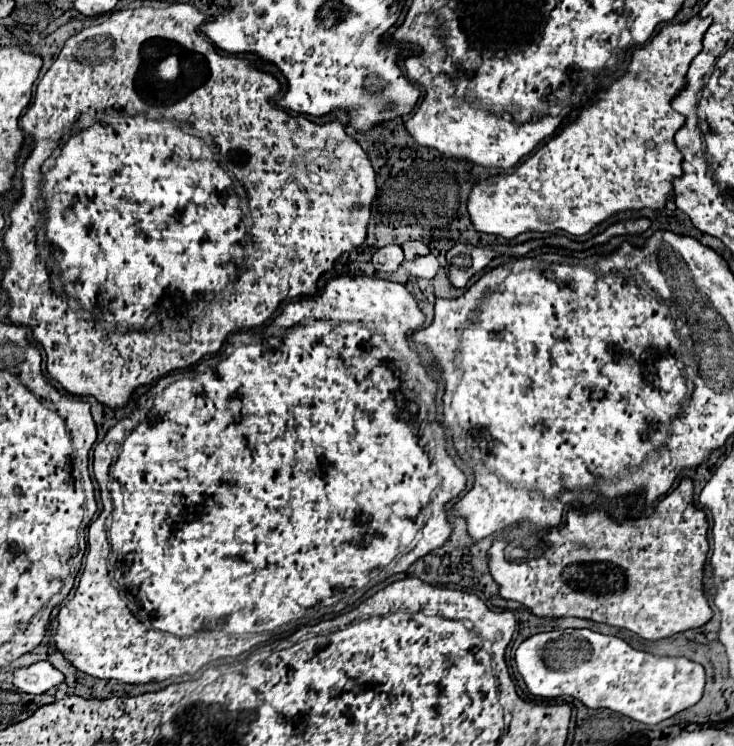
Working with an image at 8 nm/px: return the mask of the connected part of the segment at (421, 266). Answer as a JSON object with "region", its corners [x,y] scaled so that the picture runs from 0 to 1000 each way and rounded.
{"region":[[[591,342],[569,345],[569,350],[550,350],[548,358],[553,358],[564,371],[589,374],[597,366],[597,347]]]}

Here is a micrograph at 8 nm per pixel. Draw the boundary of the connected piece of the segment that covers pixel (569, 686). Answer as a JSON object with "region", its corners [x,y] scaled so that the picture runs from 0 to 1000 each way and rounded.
{"region":[[[804,843],[747,846],[747,849],[733,849],[719,854],[703,870],[703,894],[719,926],[730,934],[777,932],[790,937],[804,950],[823,948],[880,972],[894,972],[951,942],[959,929],[959,913],[962,913],[959,894],[935,881],[894,881],[894,878],[861,870],[853,859],[842,854],[817,851]]]}

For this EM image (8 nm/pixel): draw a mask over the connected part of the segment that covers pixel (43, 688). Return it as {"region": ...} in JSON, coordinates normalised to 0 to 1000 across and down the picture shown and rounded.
{"region":[[[52,886],[41,894],[30,894],[16,902],[16,918],[33,929],[63,929],[84,913],[87,905],[65,886]]]}

